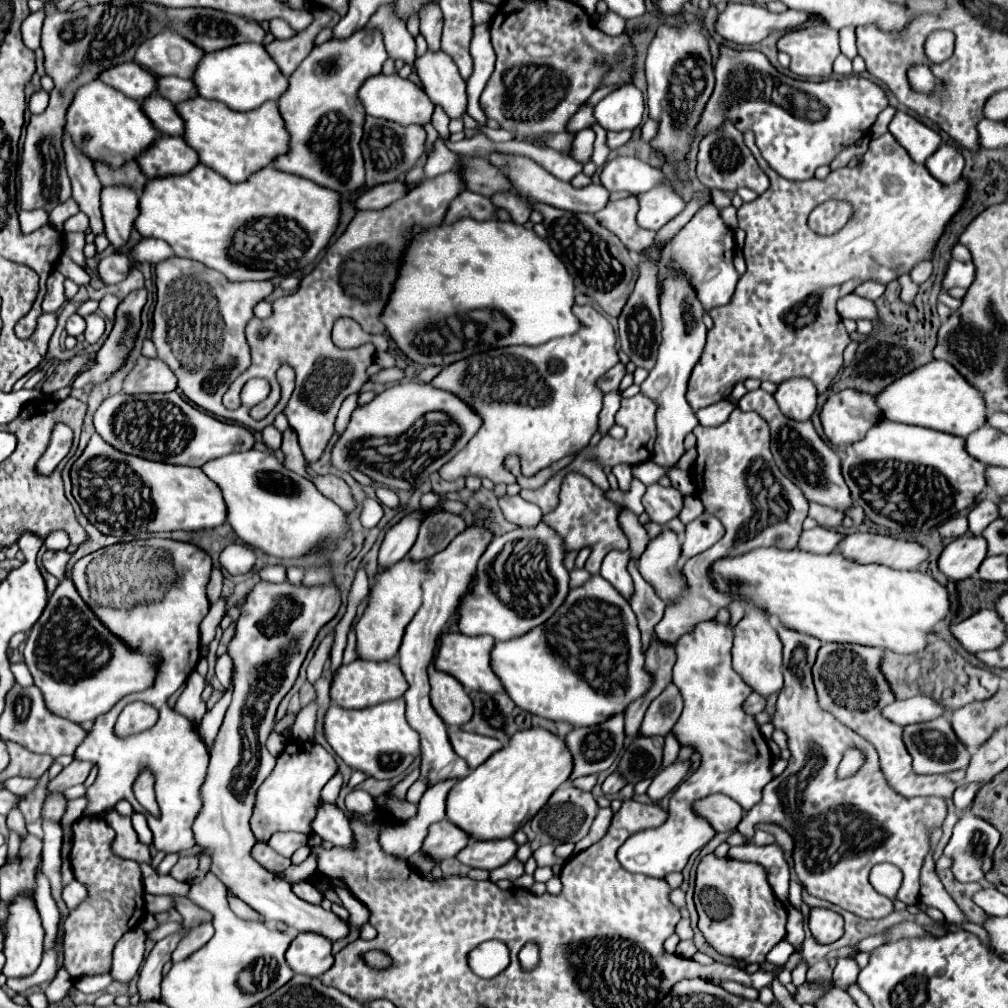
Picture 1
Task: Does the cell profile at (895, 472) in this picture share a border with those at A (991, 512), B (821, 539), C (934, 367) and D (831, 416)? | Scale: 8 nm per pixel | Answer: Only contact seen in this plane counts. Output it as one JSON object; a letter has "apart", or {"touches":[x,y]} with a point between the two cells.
{"A":{"touches":[974,503]},"B":"apart","C":{"touches":[922,426]},"D":{"touches":[861,436]}}

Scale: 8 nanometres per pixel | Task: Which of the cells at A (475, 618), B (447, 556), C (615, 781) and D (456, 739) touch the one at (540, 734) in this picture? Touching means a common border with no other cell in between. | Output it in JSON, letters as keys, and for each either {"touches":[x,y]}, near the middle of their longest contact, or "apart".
{"A":"apart","B":{"touches":[463,778]},"C":"apart","D":{"touches":[487,758]}}

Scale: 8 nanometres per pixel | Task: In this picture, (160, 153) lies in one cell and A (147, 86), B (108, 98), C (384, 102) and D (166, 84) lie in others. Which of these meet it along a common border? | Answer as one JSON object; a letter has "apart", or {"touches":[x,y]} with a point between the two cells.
{"A":"apart","B":{"touches":[146,147]},"C":"apart","D":"apart"}

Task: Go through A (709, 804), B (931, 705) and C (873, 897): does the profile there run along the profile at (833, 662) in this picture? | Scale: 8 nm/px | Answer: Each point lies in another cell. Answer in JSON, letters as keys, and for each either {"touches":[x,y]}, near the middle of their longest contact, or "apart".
{"A":"apart","B":{"touches":[889,719]},"C":{"touches":[864,738]}}

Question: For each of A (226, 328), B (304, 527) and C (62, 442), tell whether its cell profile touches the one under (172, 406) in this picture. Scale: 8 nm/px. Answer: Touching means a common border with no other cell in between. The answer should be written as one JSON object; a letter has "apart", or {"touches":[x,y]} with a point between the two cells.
{"A":{"touches":[212,414]},"B":{"touches":[225,455]},"C":"apart"}

